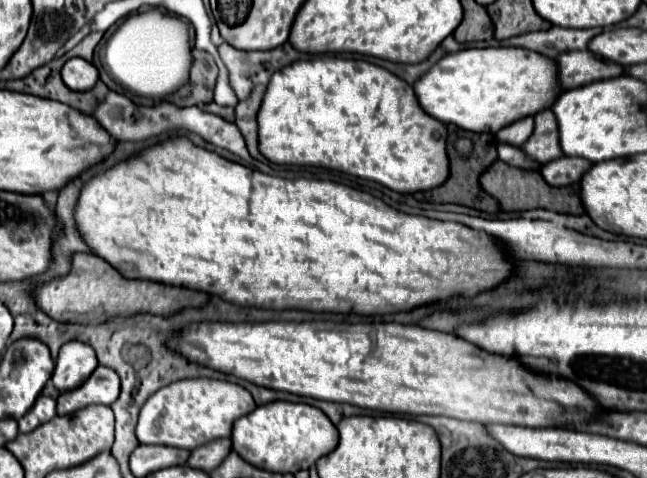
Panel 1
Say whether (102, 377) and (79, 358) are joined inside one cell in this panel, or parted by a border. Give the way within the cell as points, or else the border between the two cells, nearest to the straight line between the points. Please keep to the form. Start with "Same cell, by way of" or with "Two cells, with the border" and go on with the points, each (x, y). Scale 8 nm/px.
Two cells, with the border (61, 392), (68, 392), (83, 385), (99, 365)

